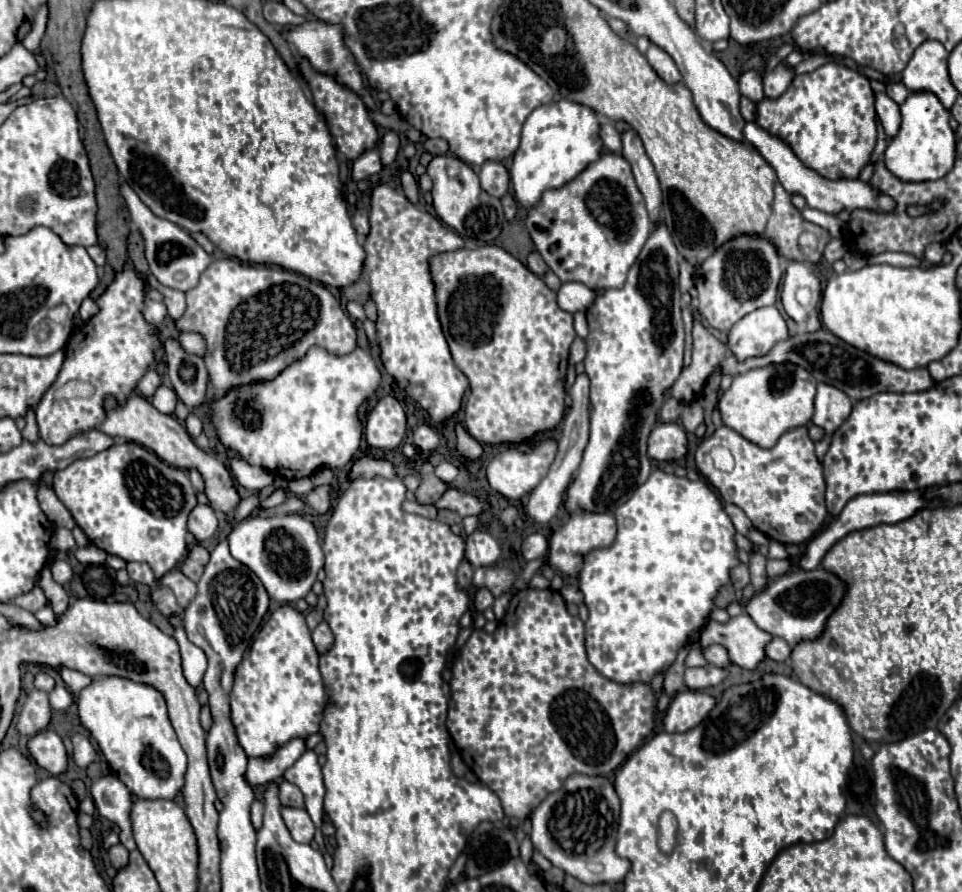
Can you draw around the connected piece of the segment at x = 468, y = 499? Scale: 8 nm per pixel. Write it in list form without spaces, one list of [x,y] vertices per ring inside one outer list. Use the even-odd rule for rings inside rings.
[[[447,488],[447,492],[435,502],[435,508],[437,510],[453,510],[461,516],[477,516],[485,510],[485,502],[475,498],[475,496],[469,496],[469,494],[463,494],[455,488]]]

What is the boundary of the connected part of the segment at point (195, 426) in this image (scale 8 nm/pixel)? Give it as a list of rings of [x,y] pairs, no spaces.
[[[191,412],[189,416],[187,416],[187,420],[185,420],[185,426],[187,426],[187,432],[189,432],[189,436],[191,438],[197,438],[199,434],[201,434],[201,430],[203,430],[203,426],[201,426],[201,420]]]

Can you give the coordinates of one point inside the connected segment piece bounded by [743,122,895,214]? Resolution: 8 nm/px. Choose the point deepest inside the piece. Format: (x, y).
(831, 196)

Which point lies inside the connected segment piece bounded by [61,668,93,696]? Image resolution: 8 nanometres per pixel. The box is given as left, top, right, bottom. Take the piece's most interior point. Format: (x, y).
(76, 680)

